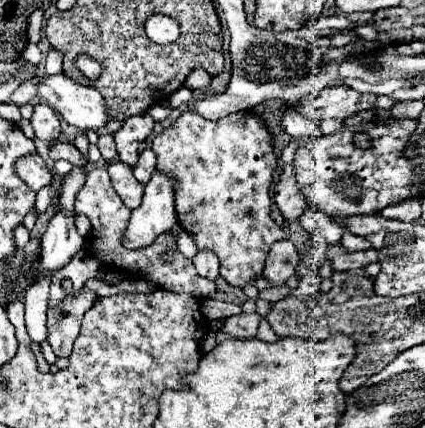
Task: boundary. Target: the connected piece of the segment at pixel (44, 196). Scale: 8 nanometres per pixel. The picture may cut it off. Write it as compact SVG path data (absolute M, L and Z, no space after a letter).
M50 184L37 192L34 208L37 210L38 214L43 213L51 205L51 199L54 194L55 188L53 184Z

